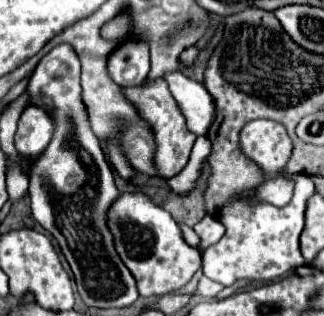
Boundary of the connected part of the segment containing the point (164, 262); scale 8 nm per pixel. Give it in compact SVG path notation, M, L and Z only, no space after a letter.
M119 193L107 211L107 227L121 261L137 281L141 297L181 289L201 269L201 253L183 241L177 221L163 207L155 205L147 193Z

